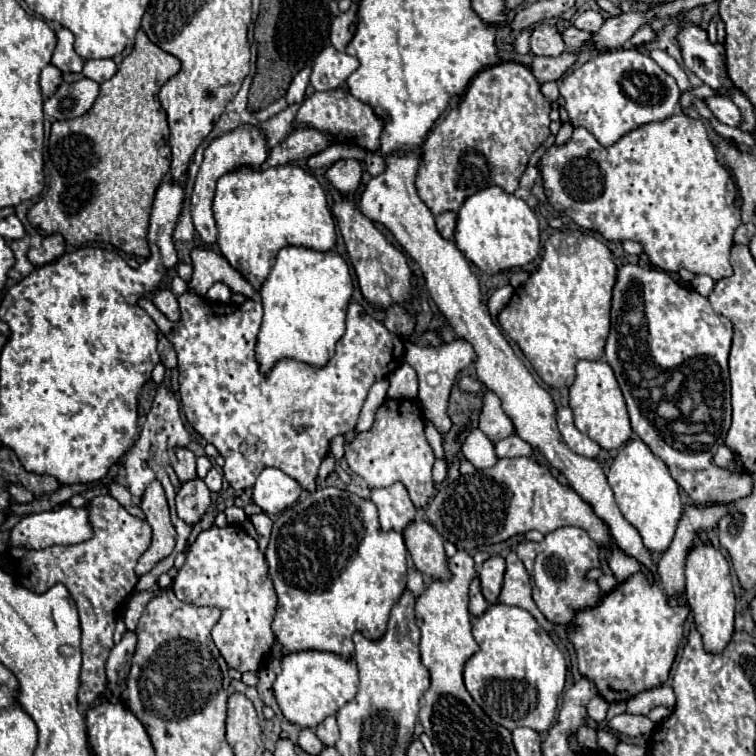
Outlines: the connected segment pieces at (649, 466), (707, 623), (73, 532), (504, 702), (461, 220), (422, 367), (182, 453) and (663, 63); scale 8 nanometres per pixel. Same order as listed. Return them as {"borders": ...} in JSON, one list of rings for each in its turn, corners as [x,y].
{"borders":[[[[634,438],[618,450],[618,456],[612,460],[606,476],[624,518],[638,528],[644,544],[652,552],[664,552],[674,538],[684,510],[678,484],[670,476],[668,466],[658,456],[654,456],[640,438]]],[[[710,540],[692,546],[686,554],[686,598],[690,608],[694,610],[694,620],[698,626],[698,632],[702,634],[704,646],[710,652],[722,650],[732,634],[734,634],[734,586],[732,586],[732,574],[730,564],[726,556],[712,546]]],[[[66,504],[66,506],[52,510],[52,512],[38,512],[38,514],[22,518],[12,528],[8,544],[30,548],[30,550],[42,550],[42,548],[48,548],[54,544],[78,544],[78,542],[88,540],[90,536],[92,536],[92,530],[90,530],[86,508],[72,508]]],[[[500,602],[492,604],[482,616],[474,620],[472,636],[478,642],[480,650],[472,654],[464,666],[464,684],[474,702],[490,716],[492,722],[508,730],[514,730],[518,726],[528,726],[536,732],[548,730],[554,722],[558,698],[564,690],[566,680],[566,660],[554,640],[538,626],[538,622],[528,610]]],[[[488,186],[468,196],[458,210],[456,246],[482,272],[494,274],[532,262],[540,252],[540,230],[534,210],[500,186]]],[[[456,340],[452,344],[442,344],[438,348],[428,348],[428,346],[418,346],[412,342],[406,342],[406,354],[404,354],[406,364],[410,364],[418,372],[420,380],[420,406],[424,410],[424,418],[430,420],[440,434],[448,434],[454,426],[452,418],[448,416],[448,394],[450,388],[456,380],[456,374],[464,370],[472,360],[474,360],[474,350],[466,340]]],[[[174,448],[170,450],[170,460],[180,482],[190,482],[196,478],[196,456],[190,450]]],[[[652,50],[652,52],[650,52],[650,58],[652,58],[666,74],[670,74],[670,76],[678,82],[678,86],[680,86],[682,92],[690,92],[690,90],[692,90],[692,84],[690,84],[688,76],[686,76],[684,68],[682,68],[674,58],[670,58],[670,56],[668,56],[666,52],[662,52],[662,50]]]]}

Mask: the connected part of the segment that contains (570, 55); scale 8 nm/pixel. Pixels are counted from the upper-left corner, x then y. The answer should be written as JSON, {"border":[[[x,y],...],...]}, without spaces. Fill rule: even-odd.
{"border":[[[562,52],[558,58],[542,58],[542,56],[534,56],[532,62],[532,74],[536,76],[536,80],[548,82],[548,80],[558,80],[574,62],[576,62],[578,54],[576,52]]]}

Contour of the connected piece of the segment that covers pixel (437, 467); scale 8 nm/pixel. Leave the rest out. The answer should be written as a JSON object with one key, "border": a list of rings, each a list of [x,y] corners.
{"border":[[[438,458],[436,462],[434,462],[434,470],[432,470],[432,474],[434,474],[434,482],[444,482],[444,478],[446,478],[446,474],[448,474],[448,464],[446,464],[446,458]]]}

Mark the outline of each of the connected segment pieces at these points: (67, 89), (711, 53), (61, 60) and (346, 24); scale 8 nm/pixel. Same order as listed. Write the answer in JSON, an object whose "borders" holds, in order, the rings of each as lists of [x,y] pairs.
{"borders":[[[[82,78],[74,84],[62,84],[52,98],[44,102],[44,112],[56,120],[70,120],[84,116],[100,94],[100,84]]],[[[690,24],[682,26],[682,32],[678,34],[678,42],[682,48],[686,68],[690,68],[704,84],[708,84],[712,88],[728,86],[730,90],[726,96],[730,96],[734,92],[734,86],[726,74],[722,44],[712,46],[708,42],[706,30],[702,30],[698,26],[690,26]]],[[[56,28],[56,50],[52,54],[52,64],[60,70],[60,72],[82,72],[84,62],[82,58],[74,52],[74,34],[66,28]]],[[[350,12],[338,16],[334,22],[332,22],[332,28],[330,28],[330,40],[332,40],[332,46],[340,52],[346,50],[348,42],[352,40],[352,32],[350,32],[350,24],[356,20],[356,16],[352,16]]]]}

